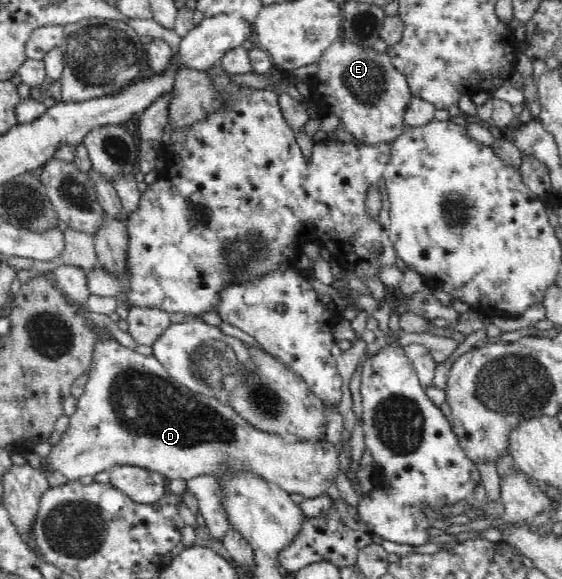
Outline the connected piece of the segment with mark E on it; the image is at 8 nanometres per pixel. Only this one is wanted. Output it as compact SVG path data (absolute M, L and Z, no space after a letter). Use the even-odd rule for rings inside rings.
M339 38L322 54L318 67L314 96L323 96L330 111L341 117L344 135L352 134L368 144L393 142L401 135L410 92L405 77L395 69L387 52L355 46Z

